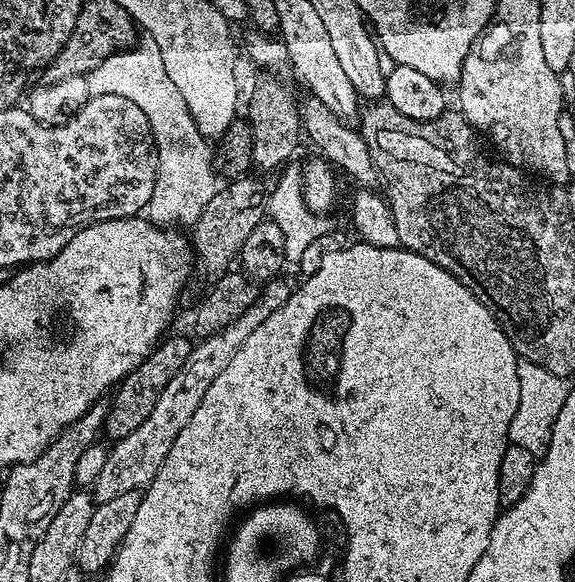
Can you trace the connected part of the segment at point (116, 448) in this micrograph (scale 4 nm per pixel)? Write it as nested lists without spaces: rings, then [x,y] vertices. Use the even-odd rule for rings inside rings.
[[[273,277],[259,288],[259,295],[256,300],[240,317],[230,325],[212,336],[201,338],[195,344],[190,353],[190,357],[185,359],[182,369],[174,373],[174,381],[162,389],[162,397],[158,397],[158,405],[154,405],[150,417],[130,433],[130,437],[122,437],[111,444],[106,465],[103,466],[101,473],[90,486],[91,494],[96,503],[105,503],[113,497],[122,497],[122,493],[131,491],[143,492],[152,482],[154,477],[158,477],[158,469],[162,469],[162,461],[170,454],[170,448],[174,446],[174,440],[178,438],[178,433],[186,429],[186,421],[194,417],[194,409],[206,397],[214,377],[222,373],[226,365],[230,365],[230,357],[239,351],[243,343],[247,343],[250,333],[258,329],[262,321],[278,309],[278,305],[286,305],[288,298],[292,296],[293,284],[288,284],[283,277]]]

